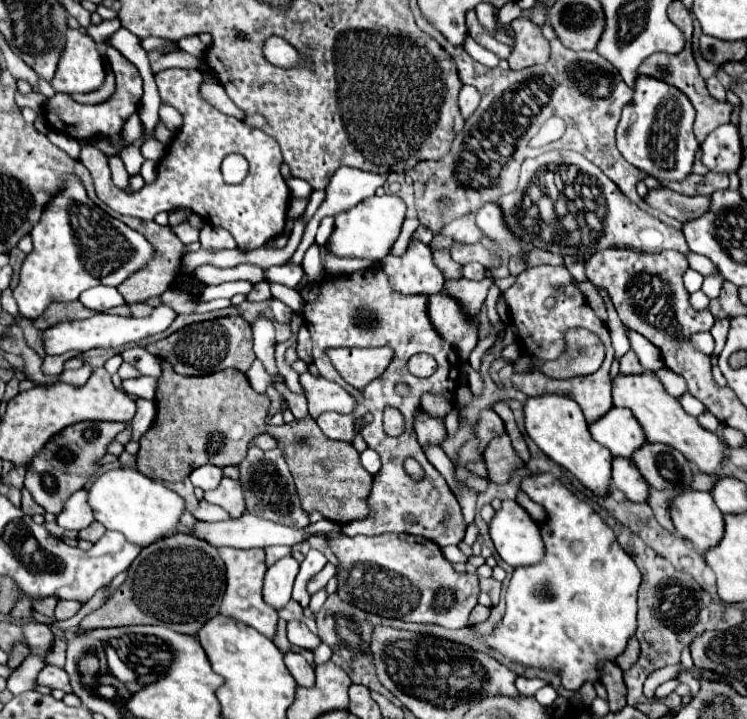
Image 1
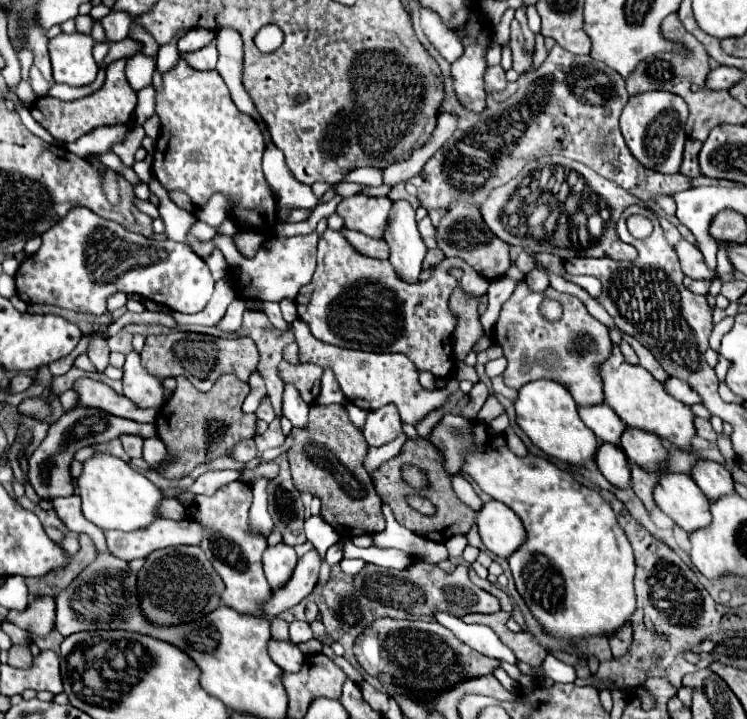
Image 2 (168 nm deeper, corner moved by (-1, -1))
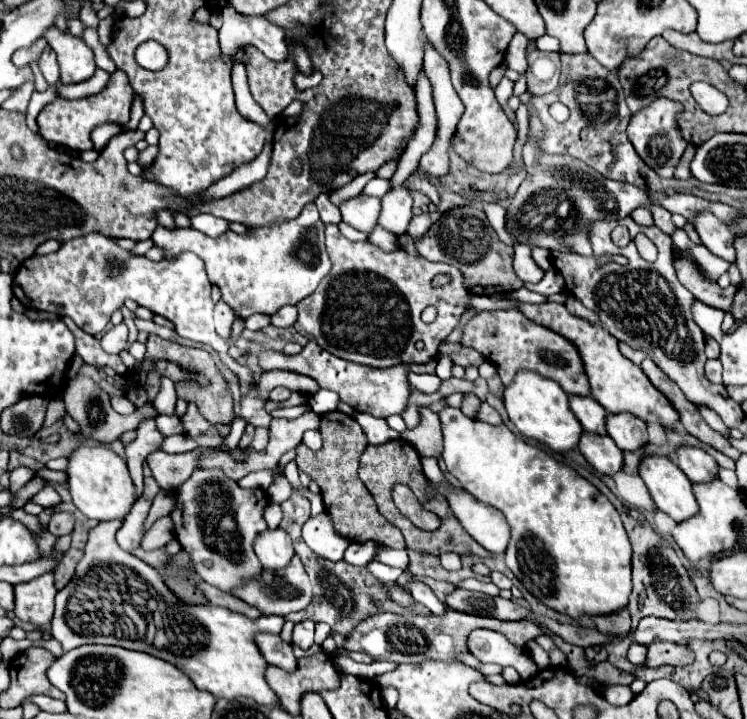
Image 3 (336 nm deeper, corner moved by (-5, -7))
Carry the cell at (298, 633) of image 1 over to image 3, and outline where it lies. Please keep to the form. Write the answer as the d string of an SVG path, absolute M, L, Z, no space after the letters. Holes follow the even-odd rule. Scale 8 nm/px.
M304 620L304 622L296 624L292 644L300 646L302 650L308 650L314 644L314 622L312 620Z

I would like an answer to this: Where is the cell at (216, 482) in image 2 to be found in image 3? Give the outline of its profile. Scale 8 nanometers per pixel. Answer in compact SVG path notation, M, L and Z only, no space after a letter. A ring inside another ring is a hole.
M270 470L252 472L252 474L244 476L240 480L240 484L242 484L242 488L264 488L266 490L272 484L272 474L270 474Z

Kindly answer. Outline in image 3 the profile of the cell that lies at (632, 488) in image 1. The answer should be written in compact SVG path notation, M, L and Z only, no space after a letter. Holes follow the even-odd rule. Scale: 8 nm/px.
M584 432L578 448L584 454L586 462L592 468L596 468L600 474L614 476L624 468L624 454L620 448L616 448L610 436L596 436L596 434Z

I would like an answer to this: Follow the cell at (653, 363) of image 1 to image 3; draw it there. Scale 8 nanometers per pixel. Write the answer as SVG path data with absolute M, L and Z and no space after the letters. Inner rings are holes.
M698 406L698 412L702 414L702 418L708 422L708 426L710 426L712 430L720 432L722 436L728 436L728 434L730 434L730 432L728 432L728 428L724 426L724 422L720 420L720 416L718 416L714 410L710 410L708 406Z

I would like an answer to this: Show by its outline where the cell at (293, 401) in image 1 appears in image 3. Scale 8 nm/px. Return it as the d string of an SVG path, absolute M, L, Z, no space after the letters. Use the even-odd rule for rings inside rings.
M308 430L304 432L304 440L302 440L310 450L318 450L322 446L322 438L320 438L320 432L318 430Z

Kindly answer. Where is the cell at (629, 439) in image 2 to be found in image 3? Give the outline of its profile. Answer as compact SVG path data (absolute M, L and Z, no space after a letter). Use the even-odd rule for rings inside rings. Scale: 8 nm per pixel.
M608 414L608 436L624 452L640 450L648 444L646 422L632 414Z

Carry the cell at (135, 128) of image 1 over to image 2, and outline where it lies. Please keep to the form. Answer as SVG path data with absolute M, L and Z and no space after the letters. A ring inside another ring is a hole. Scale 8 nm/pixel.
M114 124L114 126L100 126L94 128L92 132L84 134L80 140L66 144L70 152L76 156L88 156L88 154L100 154L100 152L110 152L112 144L120 142L124 134L128 132L126 124Z

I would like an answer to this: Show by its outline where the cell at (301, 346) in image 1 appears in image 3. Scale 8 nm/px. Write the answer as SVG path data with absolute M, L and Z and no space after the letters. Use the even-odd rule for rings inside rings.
M310 340L300 354L296 356L286 356L280 352L262 352L260 354L260 366L264 370L290 370L298 374L312 376L320 388L332 390L340 396L342 402L352 406L356 412L366 412L378 418L386 418L392 414L402 414L408 408L408 398L412 394L412 386L408 382L408 372L410 364L396 364L390 368L372 368L364 364L356 364L350 360L342 360L324 348L320 348L314 340Z

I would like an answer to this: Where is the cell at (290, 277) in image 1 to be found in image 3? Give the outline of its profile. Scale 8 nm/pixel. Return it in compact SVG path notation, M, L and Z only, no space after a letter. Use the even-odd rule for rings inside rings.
M306 204L302 214L294 220L274 224L274 226L262 226L262 228L252 228L250 234L236 234L232 230L226 230L218 238L210 238L194 228L164 228L158 226L152 234L152 240L156 246L166 250L166 258L174 258L176 254L190 250L198 254L204 264L208 278L214 286L220 288L222 300L228 302L238 318L248 318L252 314L274 314L286 304L298 304L302 298L312 294L320 280L330 272L330 258L324 246L324 224L318 216L318 210L314 204Z

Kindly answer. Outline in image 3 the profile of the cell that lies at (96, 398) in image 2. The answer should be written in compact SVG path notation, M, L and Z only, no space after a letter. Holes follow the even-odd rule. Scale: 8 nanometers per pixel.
M112 398L110 400L112 402L112 408L118 412L118 414L132 414L134 412L134 406L132 406L132 402L130 400L126 400L126 398Z

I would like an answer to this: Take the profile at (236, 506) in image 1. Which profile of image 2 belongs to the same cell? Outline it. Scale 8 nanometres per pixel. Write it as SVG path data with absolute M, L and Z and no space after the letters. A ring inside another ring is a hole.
M230 482L220 486L212 496L196 496L194 522L206 530L204 538L200 540L200 548L226 586L222 592L224 604L242 614L262 616L264 612L260 604L268 600L270 594L270 584L262 572L262 552L268 548L268 544L266 538L260 532L256 534L248 524L250 504L252 490L244 482Z

